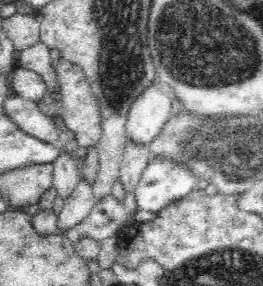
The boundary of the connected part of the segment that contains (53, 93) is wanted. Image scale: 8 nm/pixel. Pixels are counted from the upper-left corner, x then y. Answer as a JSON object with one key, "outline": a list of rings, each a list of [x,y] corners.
{"outline":[[[39,41],[33,46],[19,51],[16,53],[17,66],[32,70],[35,74],[41,76],[50,98],[59,100],[59,79],[57,79],[57,71],[53,69],[51,49],[51,47]]]}

